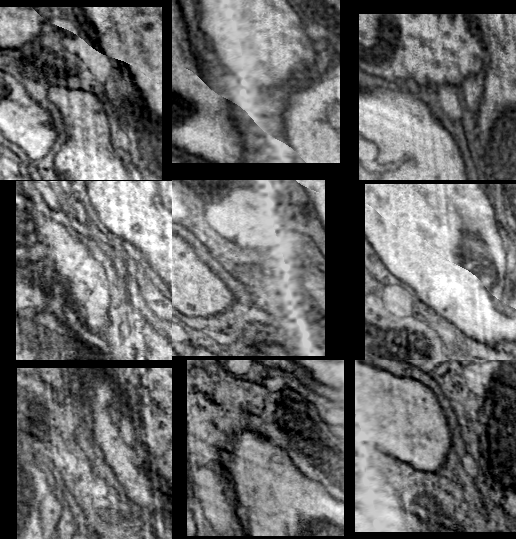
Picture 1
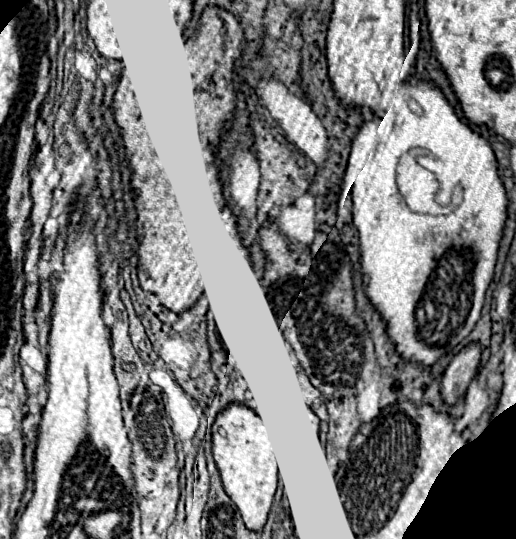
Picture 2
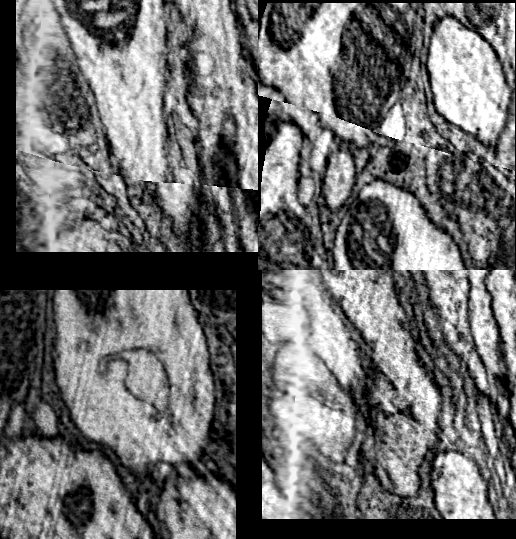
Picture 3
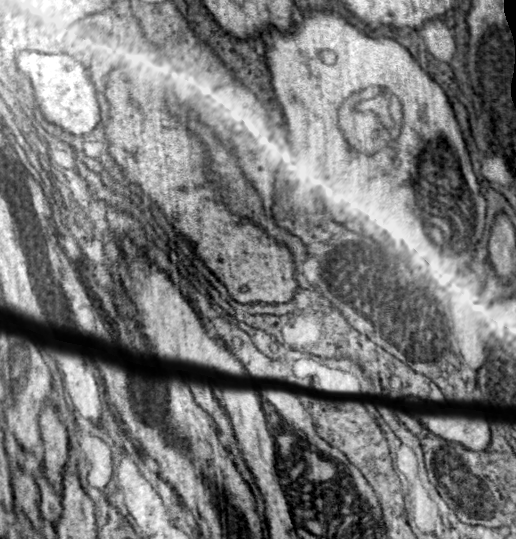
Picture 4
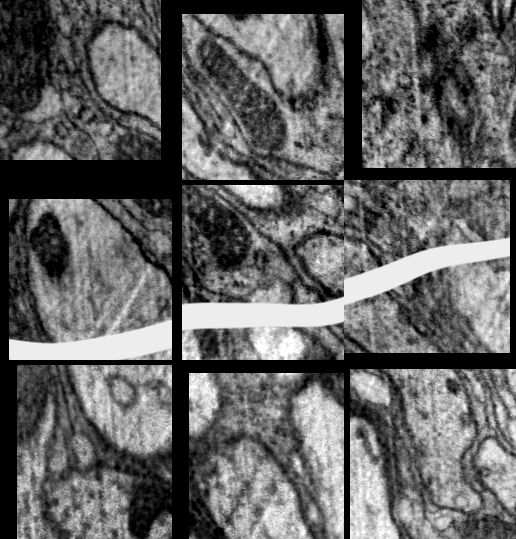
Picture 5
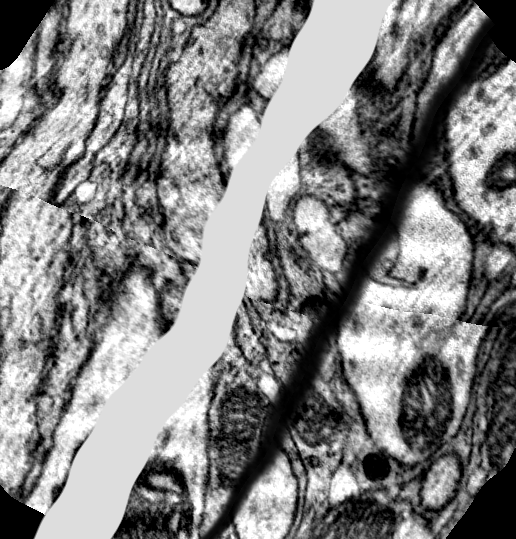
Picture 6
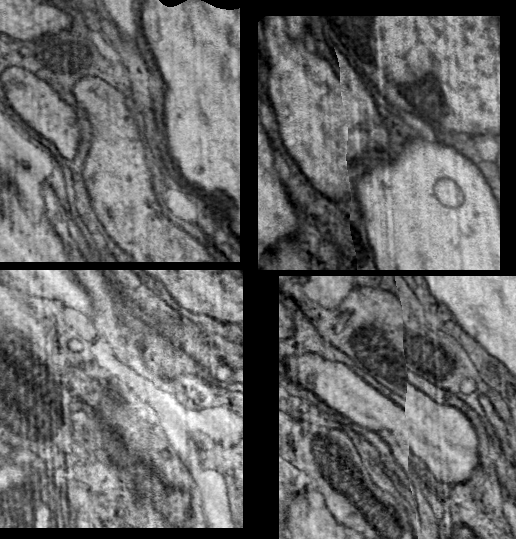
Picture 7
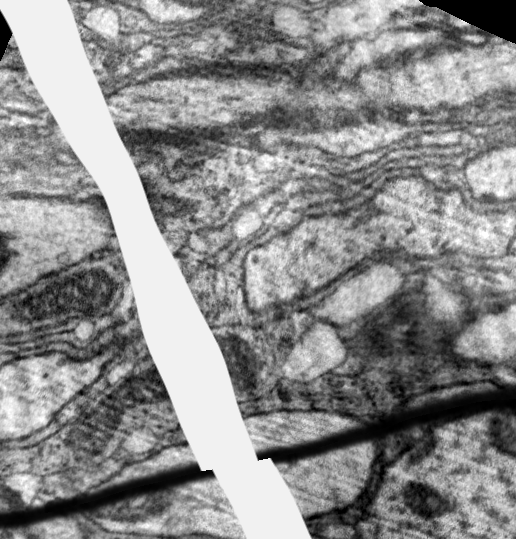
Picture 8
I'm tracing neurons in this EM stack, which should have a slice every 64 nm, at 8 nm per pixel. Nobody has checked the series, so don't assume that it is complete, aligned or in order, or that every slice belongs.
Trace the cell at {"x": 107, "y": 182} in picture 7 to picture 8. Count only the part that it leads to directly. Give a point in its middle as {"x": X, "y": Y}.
{"x": 403, "y": 215}

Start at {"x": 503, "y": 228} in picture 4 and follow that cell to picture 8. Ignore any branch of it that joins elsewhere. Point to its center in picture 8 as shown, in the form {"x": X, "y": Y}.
{"x": 55, "y": 529}

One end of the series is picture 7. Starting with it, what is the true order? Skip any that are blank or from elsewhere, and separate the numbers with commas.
7, 5, 1, 8, 6, 3, 2, 4

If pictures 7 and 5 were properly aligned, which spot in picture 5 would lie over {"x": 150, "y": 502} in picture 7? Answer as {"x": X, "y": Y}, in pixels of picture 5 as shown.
{"x": 420, "y": 30}

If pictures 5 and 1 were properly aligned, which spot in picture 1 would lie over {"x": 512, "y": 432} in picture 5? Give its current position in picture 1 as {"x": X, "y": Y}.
{"x": 11, "y": 166}

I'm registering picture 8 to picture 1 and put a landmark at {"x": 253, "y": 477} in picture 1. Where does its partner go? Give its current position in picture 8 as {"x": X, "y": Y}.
{"x": 54, "y": 223}

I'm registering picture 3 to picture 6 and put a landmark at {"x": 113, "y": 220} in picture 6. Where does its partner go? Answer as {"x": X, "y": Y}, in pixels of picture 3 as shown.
{"x": 181, "y": 236}

